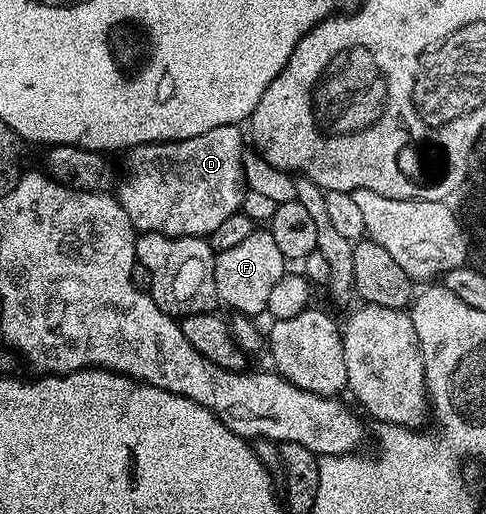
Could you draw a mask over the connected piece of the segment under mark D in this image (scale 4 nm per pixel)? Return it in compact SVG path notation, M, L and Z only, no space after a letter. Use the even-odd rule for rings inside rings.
M235 123L219 125L219 129L199 133L199 137L172 139L169 143L144 143L128 148L124 156L125 176L115 190L115 198L127 213L133 228L141 233L150 231L171 237L207 237L226 217L242 210L241 198L247 195L244 179L247 139L241 136L241 130Z

